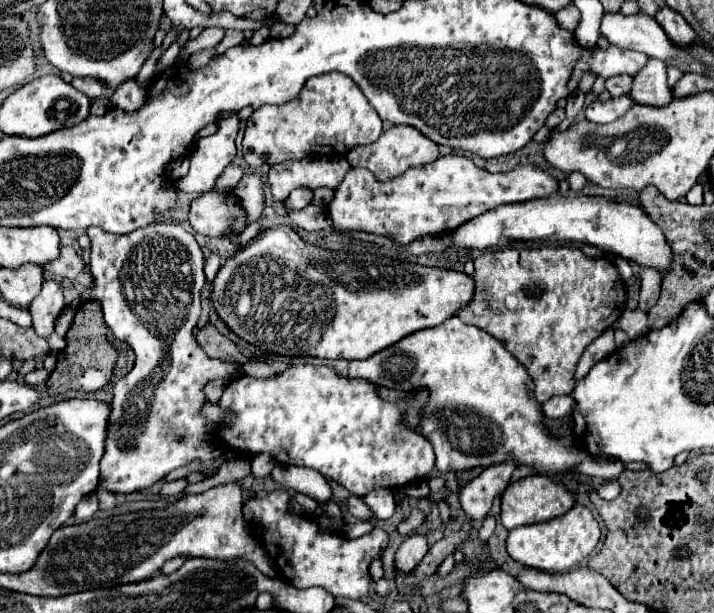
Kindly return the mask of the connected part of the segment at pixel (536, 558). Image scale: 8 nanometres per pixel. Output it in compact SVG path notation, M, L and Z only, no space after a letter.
M573 505L565 515L545 521L545 523L535 523L535 525L525 525L509 531L507 537L507 551L509 555L527 567L535 569L545 569L551 573L563 573L575 569L585 557L593 553L601 537L599 523L591 515L591 511L585 505Z

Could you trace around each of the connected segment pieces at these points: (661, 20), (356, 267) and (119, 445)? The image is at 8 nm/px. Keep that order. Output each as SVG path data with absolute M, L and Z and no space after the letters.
M667 5L659 7L655 19L665 29L665 33L669 35L669 39L673 43L677 43L677 45L689 45L689 43L695 41L695 31L691 29L691 25L683 19L681 13L673 11L671 7L667 7Z
M279 225L261 231L225 261L213 281L211 299L217 315L233 333L267 353L325 359L343 357L349 361L367 359L419 329L437 327L455 317L463 305L469 305L475 289L473 283L473 277L467 273L423 267L371 253L319 249L301 241L291 227Z
M157 221L157 223L151 223L147 227L141 227L137 231L131 231L127 235L111 235L99 227L91 227L87 229L87 235L91 239L91 261L89 261L89 269L91 269L91 275L95 279L95 289L93 289L93 299L101 301L101 307L105 311L105 323L107 327L113 331L113 335L125 343L131 345L131 349L135 351L135 367L115 383L115 397L111 401L111 407L113 407L113 413L111 413L111 429L107 433L107 445L105 445L105 455L101 459L101 481L99 481L99 487L101 489L107 489L111 493L133 493L133 491L141 491L141 489L147 489L151 485L155 485L157 481L161 481L169 471L181 467L181 465L187 465L191 463L193 459L199 459L203 461L205 465L205 475L211 477L217 469L213 467L213 459L221 455L221 449L215 445L215 435L217 433L217 425L215 423L209 423L205 421L201 415L199 415L199 409L203 407L203 403L207 401L205 399L205 393L203 393L203 385L207 385L211 379L231 379L235 377L239 365L237 363L229 363L229 361L221 361L221 359L211 359L203 353L203 349L199 347L199 343L193 339L193 331L197 327L197 321L199 321L199 315L201 315L201 301L199 301L199 295L201 295L201 289L205 285L203 281L203 263L205 263L205 257L203 257L203 251L195 239L193 233L189 233L179 221Z

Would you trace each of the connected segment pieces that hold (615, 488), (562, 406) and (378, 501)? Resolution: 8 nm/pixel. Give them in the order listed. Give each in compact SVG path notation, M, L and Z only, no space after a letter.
M609 481L609 483L601 485L601 487L597 489L597 493L599 493L603 499L615 499L615 497L621 493L621 485L619 485L619 481Z
M571 395L551 397L547 403L543 403L543 413L547 413L547 417L551 417L551 419L567 417L573 413L573 409L575 409L575 401Z
M373 489L363 497L375 519L389 519L395 513L395 497L391 489Z

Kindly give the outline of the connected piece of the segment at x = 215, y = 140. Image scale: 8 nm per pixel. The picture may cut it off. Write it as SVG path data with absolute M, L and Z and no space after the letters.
M235 113L223 115L219 131L215 135L199 139L189 155L189 173L175 185L177 191L185 193L207 193L213 189L217 177L235 157L235 137L239 131L239 119Z

